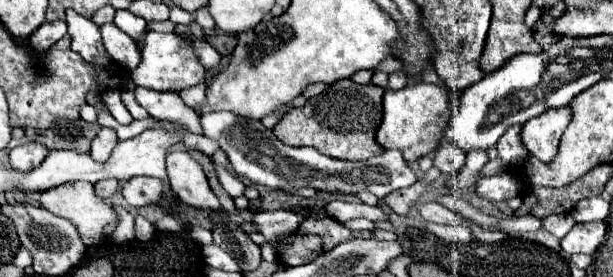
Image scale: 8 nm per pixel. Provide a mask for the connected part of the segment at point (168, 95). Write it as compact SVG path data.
M137 86L135 98L153 118L177 122L183 128L187 128L189 132L201 134L199 114L193 108L185 106L177 92L155 92L155 90L147 90L147 88Z

